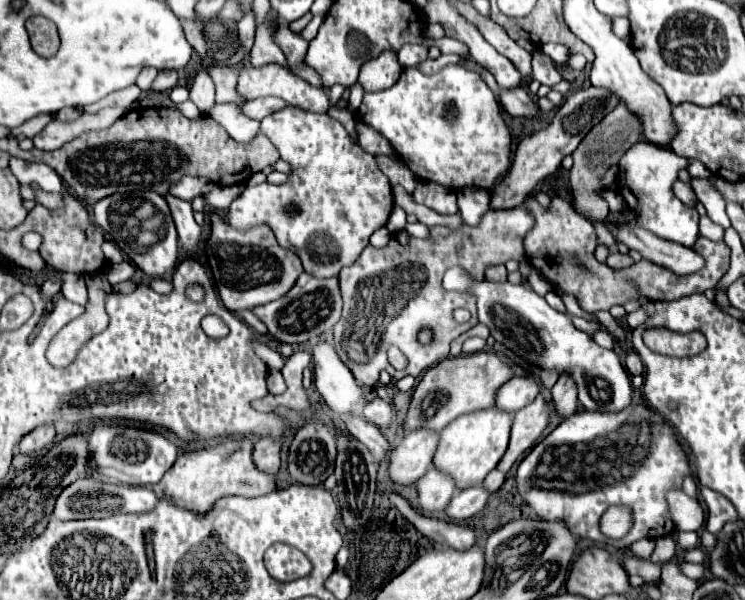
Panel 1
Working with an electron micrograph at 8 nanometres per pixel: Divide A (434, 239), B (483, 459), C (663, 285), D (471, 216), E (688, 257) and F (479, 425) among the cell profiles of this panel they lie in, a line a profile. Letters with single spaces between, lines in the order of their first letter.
A
B F
C
D
E

